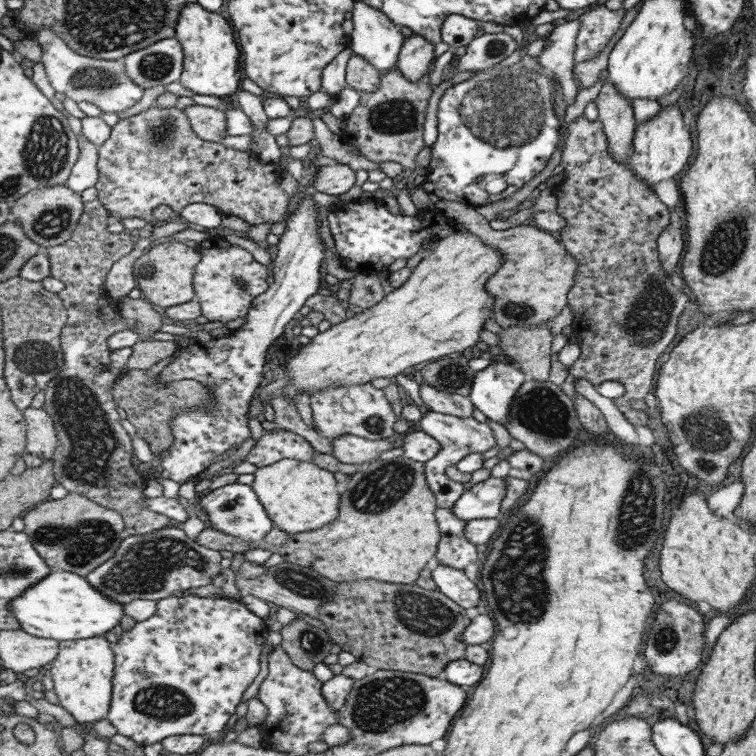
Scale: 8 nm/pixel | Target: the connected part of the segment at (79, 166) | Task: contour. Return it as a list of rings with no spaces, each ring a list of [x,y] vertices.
[[[82,134],[77,138],[77,142],[79,156],[71,167],[64,184],[73,192],[80,193],[82,190],[93,187],[98,179],[97,146],[89,142]]]

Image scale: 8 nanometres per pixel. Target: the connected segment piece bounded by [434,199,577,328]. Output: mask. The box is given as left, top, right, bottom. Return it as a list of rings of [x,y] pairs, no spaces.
[[[442,199],[434,202],[434,211],[441,212],[455,227],[455,233],[472,233],[485,245],[501,253],[501,268],[485,282],[485,292],[493,297],[493,320],[500,327],[536,327],[551,322],[567,304],[567,291],[577,274],[577,263],[561,247],[554,232],[547,233],[530,223],[505,230],[492,230],[473,207]]]

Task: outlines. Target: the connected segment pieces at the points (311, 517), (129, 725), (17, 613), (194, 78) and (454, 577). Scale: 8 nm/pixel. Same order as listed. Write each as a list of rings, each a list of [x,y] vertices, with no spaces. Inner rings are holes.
[[[281,459],[256,468],[252,474],[251,489],[275,528],[289,534],[300,533],[323,527],[336,518],[341,489],[332,473],[312,460]]]
[[[169,595],[155,601],[155,610],[147,620],[136,622],[111,644],[114,669],[106,720],[117,734],[141,746],[173,735],[212,737],[223,730],[243,692],[259,672],[259,654],[268,633],[263,619],[247,610],[239,600],[227,597]]]
[[[59,570],[49,571],[41,580],[28,589],[19,593],[15,599],[8,602],[10,615],[19,623],[19,629],[31,636],[49,638],[58,641],[70,641],[85,639],[105,634],[110,628],[119,624],[119,619],[123,616],[122,604],[115,600],[109,600],[108,596],[103,596],[97,592],[86,580],[84,576],[77,576],[77,573]]]
[[[189,3],[179,11],[174,31],[174,37],[179,41],[183,53],[182,71],[177,80],[181,86],[195,94],[232,99],[233,94],[239,90],[241,63],[227,20],[203,10],[197,3]]]
[[[433,561],[430,566],[430,575],[436,589],[448,596],[461,608],[473,608],[479,602],[479,590],[465,577],[463,571],[442,565]]]

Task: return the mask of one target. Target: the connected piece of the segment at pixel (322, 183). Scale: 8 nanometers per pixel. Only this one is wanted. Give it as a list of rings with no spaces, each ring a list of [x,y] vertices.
[[[341,163],[329,164],[316,168],[311,187],[314,192],[337,196],[347,192],[354,180],[354,171],[349,166]]]

